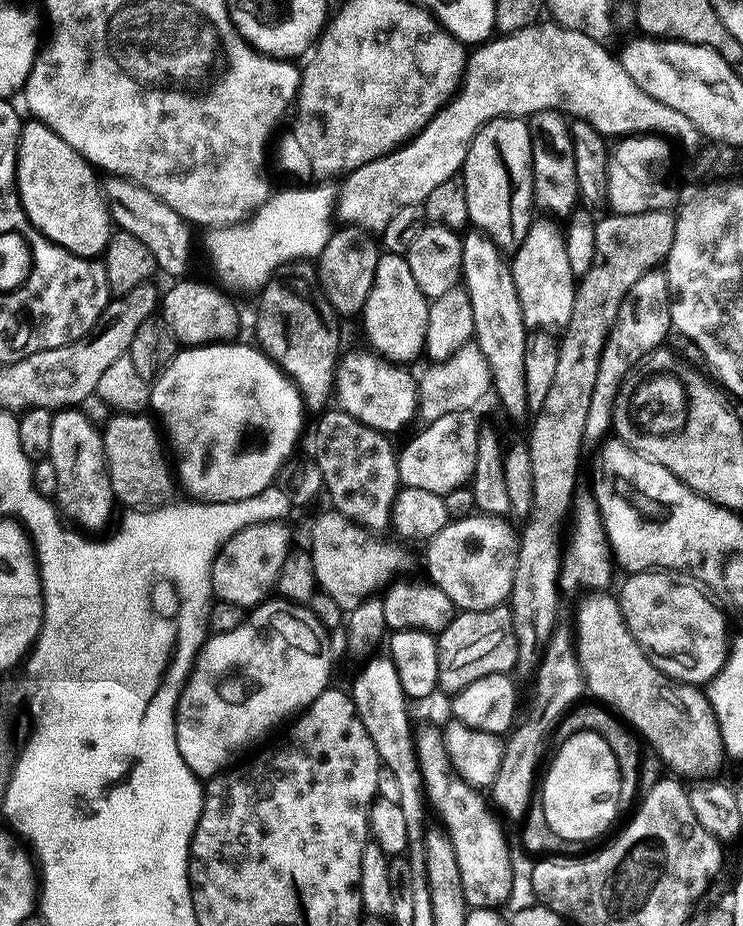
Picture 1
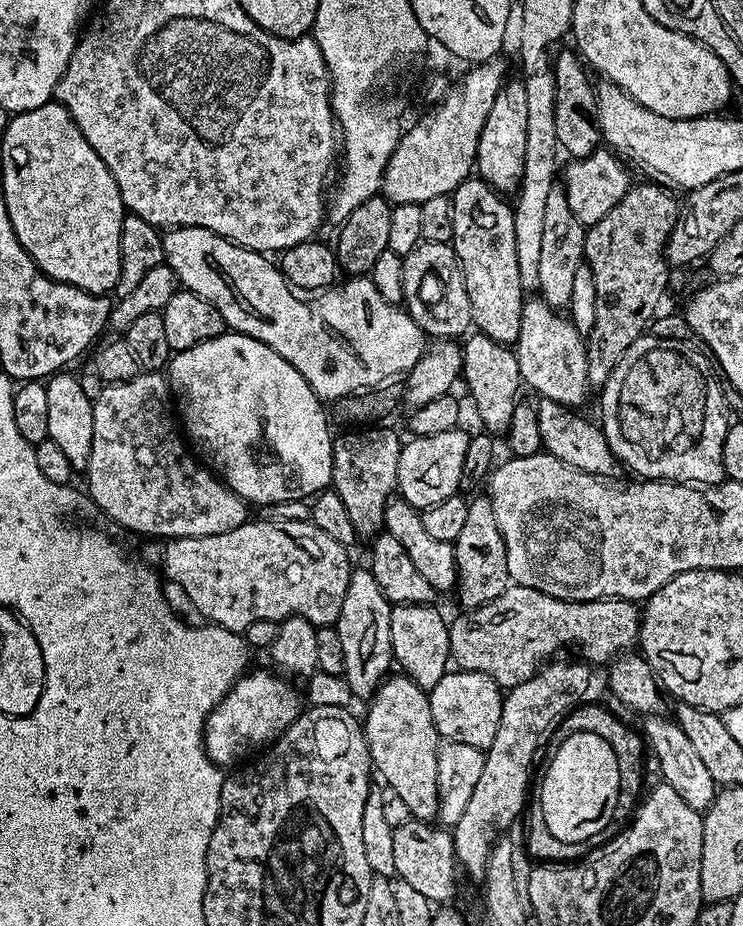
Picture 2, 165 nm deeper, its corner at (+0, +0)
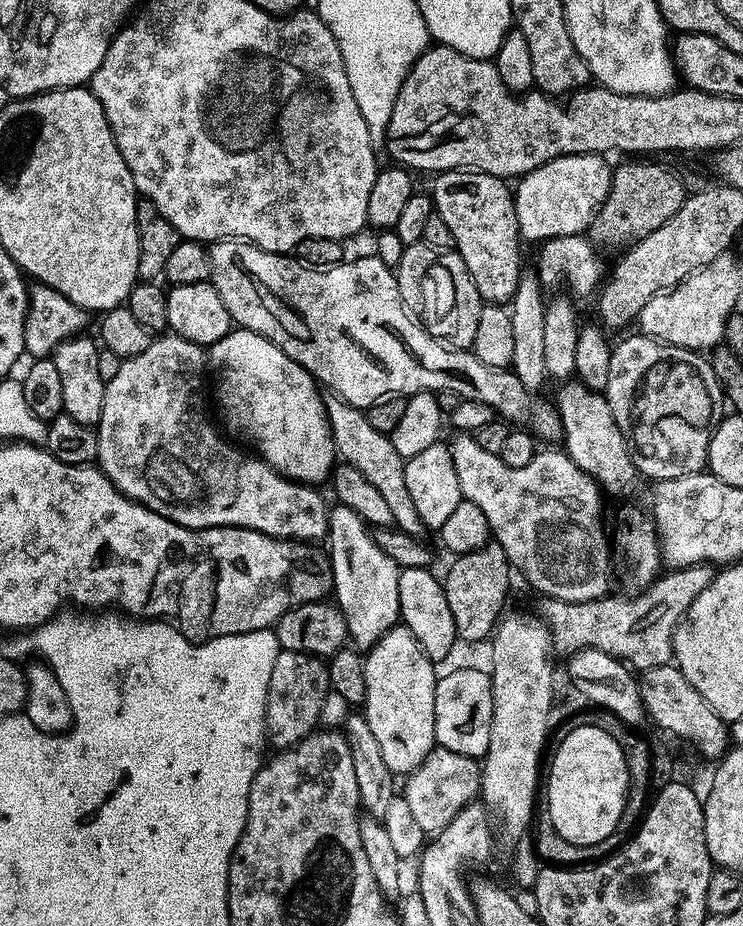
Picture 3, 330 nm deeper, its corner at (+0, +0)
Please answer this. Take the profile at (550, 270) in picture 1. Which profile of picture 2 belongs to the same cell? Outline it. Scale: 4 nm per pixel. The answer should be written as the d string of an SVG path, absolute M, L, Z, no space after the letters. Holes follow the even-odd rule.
M525 299L522 306L522 322L518 326L518 338L514 345L514 351L516 351L515 371L520 373L520 379L527 387L529 384L537 392L537 397L553 400L565 406L580 406L576 404L582 403L590 391L588 375L586 374L585 343L585 337L580 335L567 315L550 307L542 299Z

